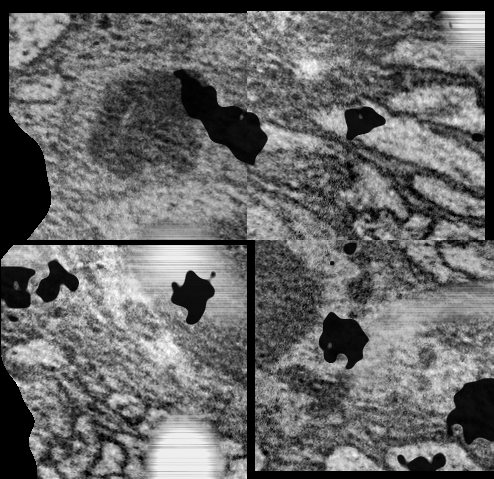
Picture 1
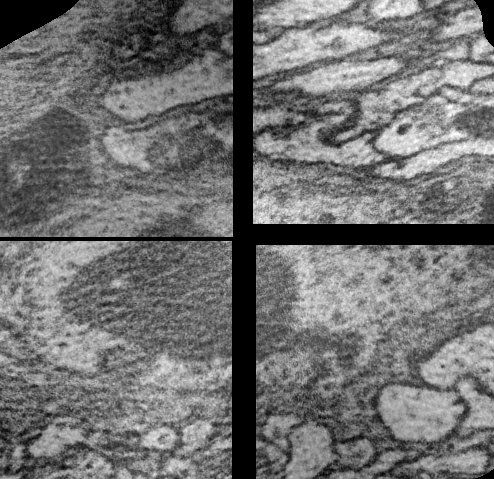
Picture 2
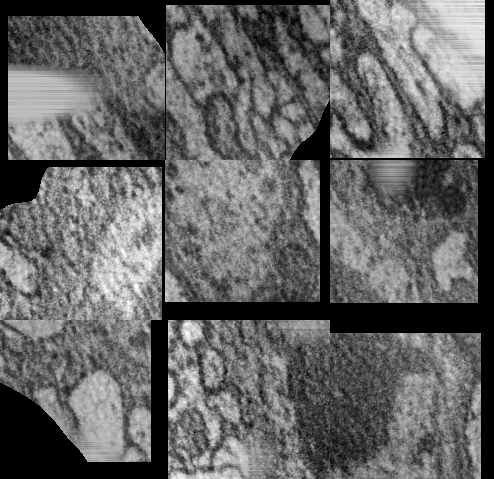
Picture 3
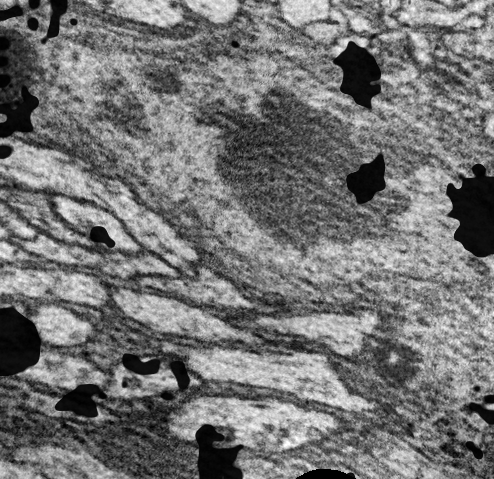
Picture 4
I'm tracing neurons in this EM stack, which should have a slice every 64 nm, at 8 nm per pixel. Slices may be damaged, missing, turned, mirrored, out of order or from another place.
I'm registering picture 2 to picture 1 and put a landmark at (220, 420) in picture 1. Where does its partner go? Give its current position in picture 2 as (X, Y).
(263, 402)

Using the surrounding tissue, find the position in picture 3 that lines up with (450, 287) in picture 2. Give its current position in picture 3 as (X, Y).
(227, 277)

